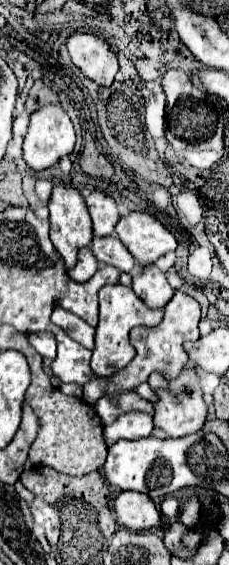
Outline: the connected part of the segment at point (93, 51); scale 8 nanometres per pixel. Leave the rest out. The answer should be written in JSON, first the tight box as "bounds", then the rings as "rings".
{"bounds":[66,33,118,87],"rings":[[[74,33],[66,43],[72,63],[86,75],[96,81],[100,87],[110,87],[118,71],[116,53],[100,39],[90,33]]]}

